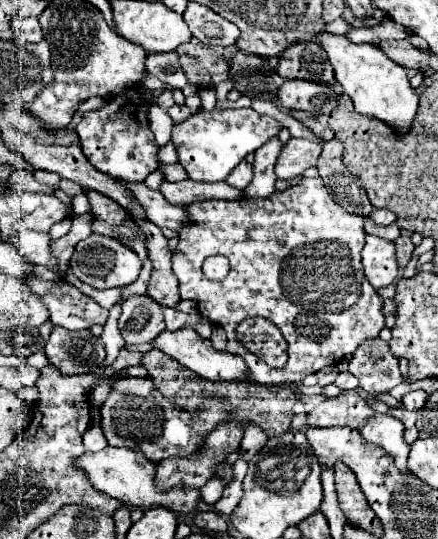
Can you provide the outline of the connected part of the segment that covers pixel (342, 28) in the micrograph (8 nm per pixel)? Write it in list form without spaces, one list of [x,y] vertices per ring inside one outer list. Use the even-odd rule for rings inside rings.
[[[339,17],[339,19],[335,19],[335,21],[331,21],[331,23],[327,23],[325,25],[325,31],[331,31],[331,33],[341,33],[341,35],[345,35],[345,33],[349,33],[353,29],[353,25],[351,23],[347,23],[343,17]]]

